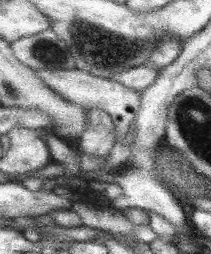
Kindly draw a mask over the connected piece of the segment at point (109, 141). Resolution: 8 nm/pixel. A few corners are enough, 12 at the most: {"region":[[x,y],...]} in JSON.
{"region":[[101,108],[76,142],[83,154],[106,159],[115,147],[115,120]]}

